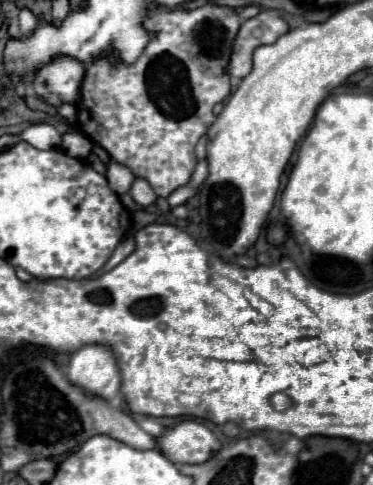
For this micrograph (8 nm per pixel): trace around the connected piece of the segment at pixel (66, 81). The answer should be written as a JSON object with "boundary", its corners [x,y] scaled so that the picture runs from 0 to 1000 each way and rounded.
{"boundary":[[[150,118],[86,159],[80,175],[102,200],[139,216],[204,212],[220,159],[225,134],[214,126],[198,126],[193,118]]]}

